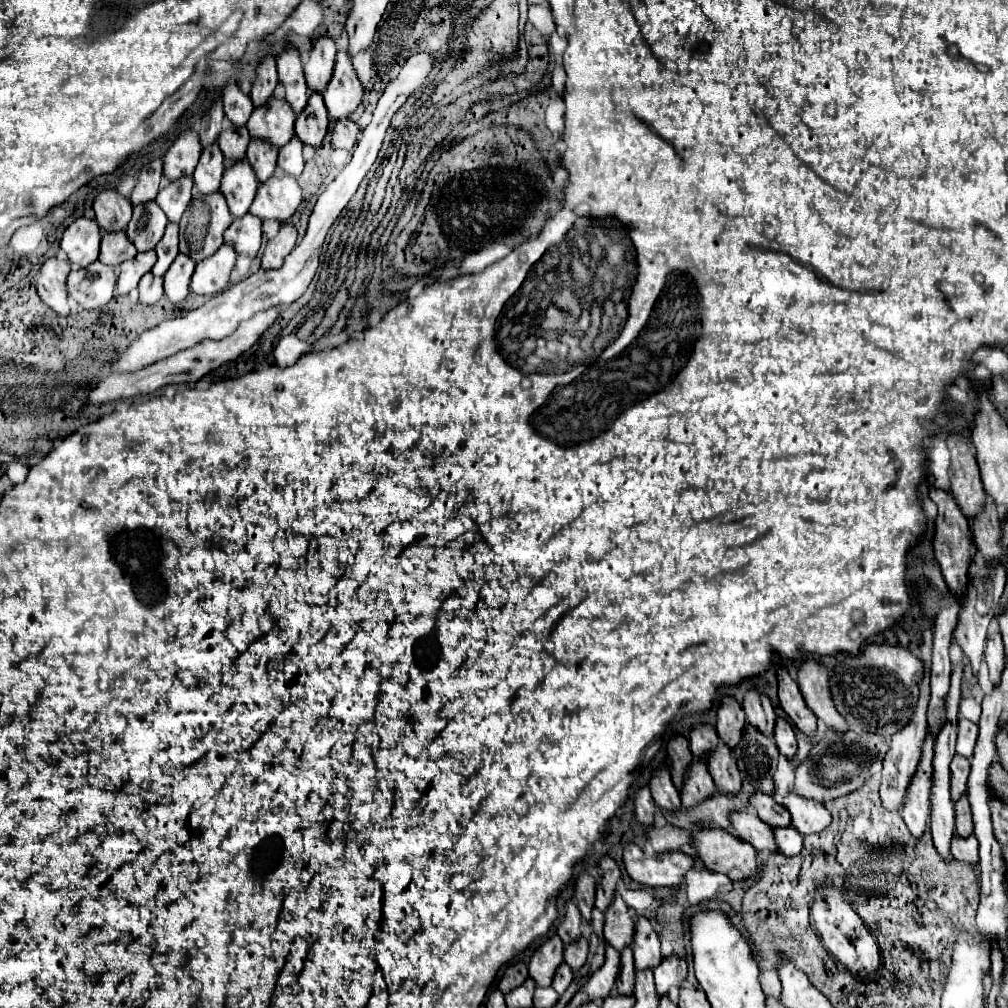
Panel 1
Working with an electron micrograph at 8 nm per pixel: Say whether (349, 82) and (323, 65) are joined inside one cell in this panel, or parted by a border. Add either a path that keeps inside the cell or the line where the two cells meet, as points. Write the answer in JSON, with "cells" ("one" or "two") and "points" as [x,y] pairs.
{"cells":"two","points":[[322,94],[323,91],[327,88],[329,81],[331,80],[333,69],[335,66],[336,52],[338,51]]}

